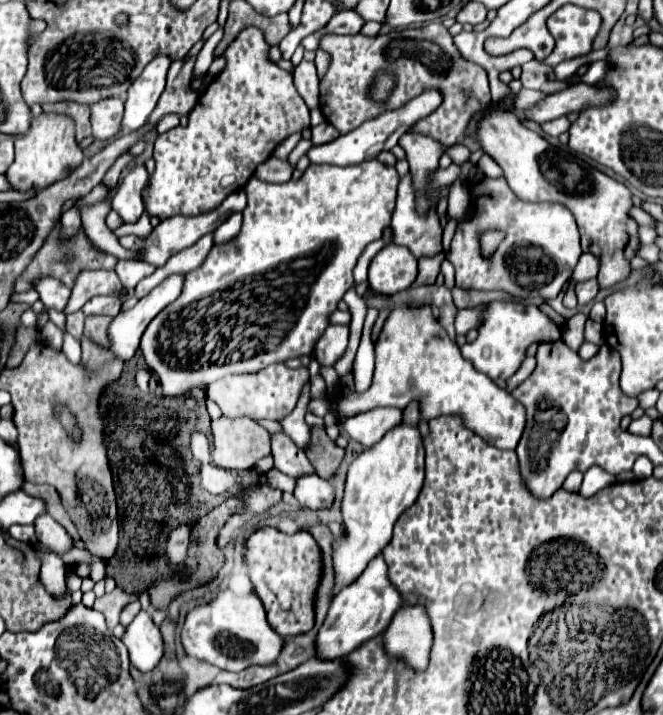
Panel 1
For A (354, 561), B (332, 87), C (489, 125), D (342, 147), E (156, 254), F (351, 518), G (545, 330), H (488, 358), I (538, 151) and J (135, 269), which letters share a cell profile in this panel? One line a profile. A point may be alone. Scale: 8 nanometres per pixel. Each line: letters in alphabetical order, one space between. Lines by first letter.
A F
B
C I
D
E
G H
J

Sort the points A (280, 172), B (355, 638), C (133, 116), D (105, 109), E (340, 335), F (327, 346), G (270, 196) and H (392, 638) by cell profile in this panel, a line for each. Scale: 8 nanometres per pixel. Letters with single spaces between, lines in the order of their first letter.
A
B
C
D
E F
G
H

